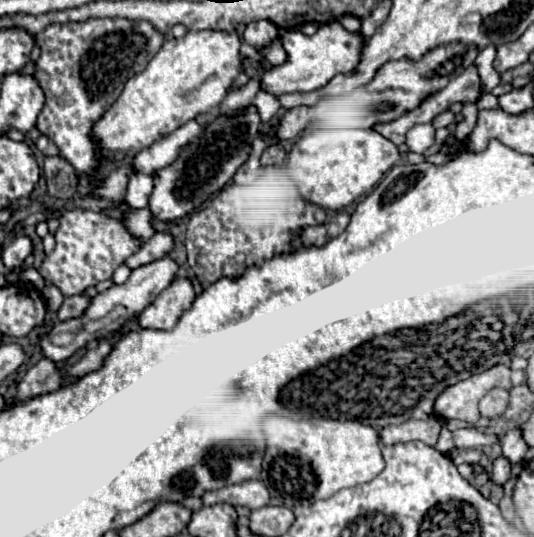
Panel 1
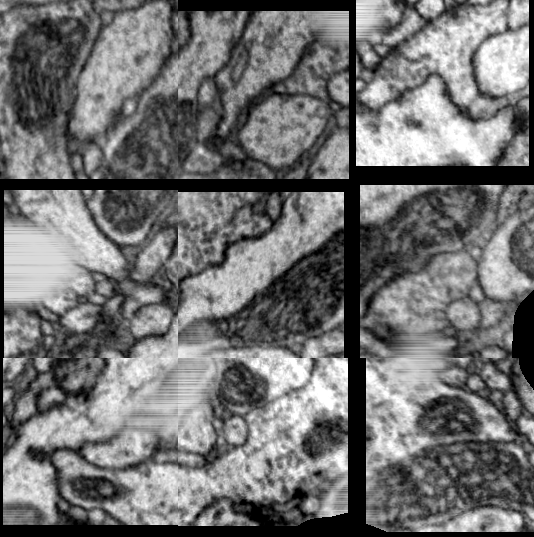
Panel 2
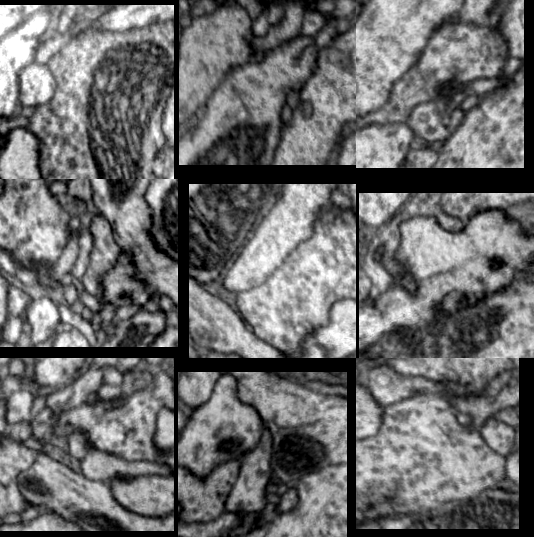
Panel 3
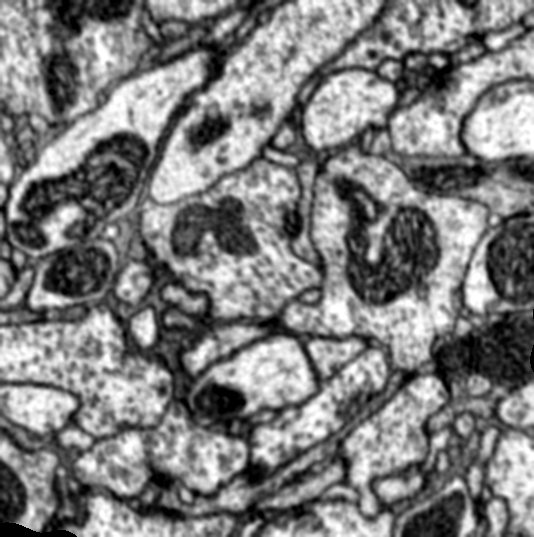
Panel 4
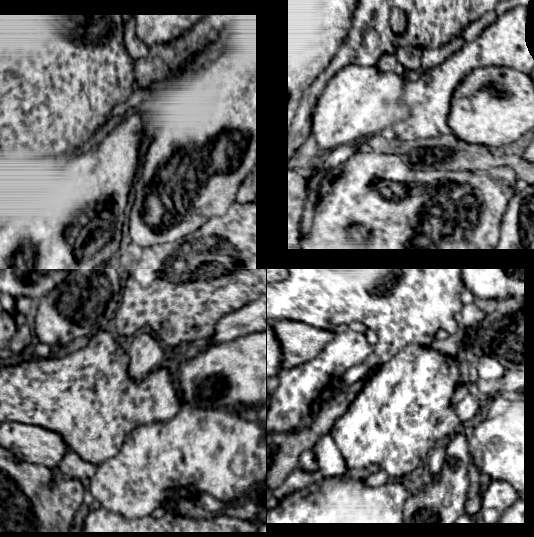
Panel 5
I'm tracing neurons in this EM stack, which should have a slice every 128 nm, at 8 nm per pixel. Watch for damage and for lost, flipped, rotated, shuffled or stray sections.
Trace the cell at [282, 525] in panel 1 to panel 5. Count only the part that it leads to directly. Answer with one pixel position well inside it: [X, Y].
[152, 465]

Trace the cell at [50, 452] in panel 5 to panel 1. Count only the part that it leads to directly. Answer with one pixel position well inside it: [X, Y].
[167, 519]

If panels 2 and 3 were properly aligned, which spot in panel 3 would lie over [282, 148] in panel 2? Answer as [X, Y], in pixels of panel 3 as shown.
[369, 203]

